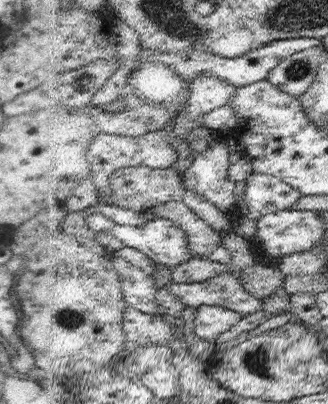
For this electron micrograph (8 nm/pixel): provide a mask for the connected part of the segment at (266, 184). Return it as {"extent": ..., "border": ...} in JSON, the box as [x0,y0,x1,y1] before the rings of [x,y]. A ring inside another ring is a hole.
{"extent":[245,172,303,222],"border":[[[252,172],[245,180],[249,222],[265,219],[271,212],[295,208],[303,194],[286,181],[261,172]]]}

